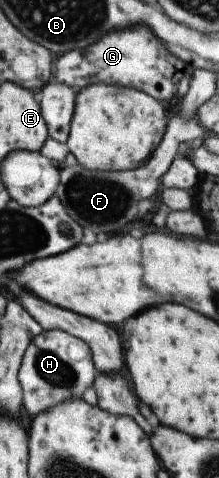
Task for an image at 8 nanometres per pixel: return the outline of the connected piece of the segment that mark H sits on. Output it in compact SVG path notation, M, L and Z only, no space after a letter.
M42 330L30 340L17 369L24 413L36 415L60 401L80 398L84 389L92 385L96 372L90 348L84 341L62 330Z

